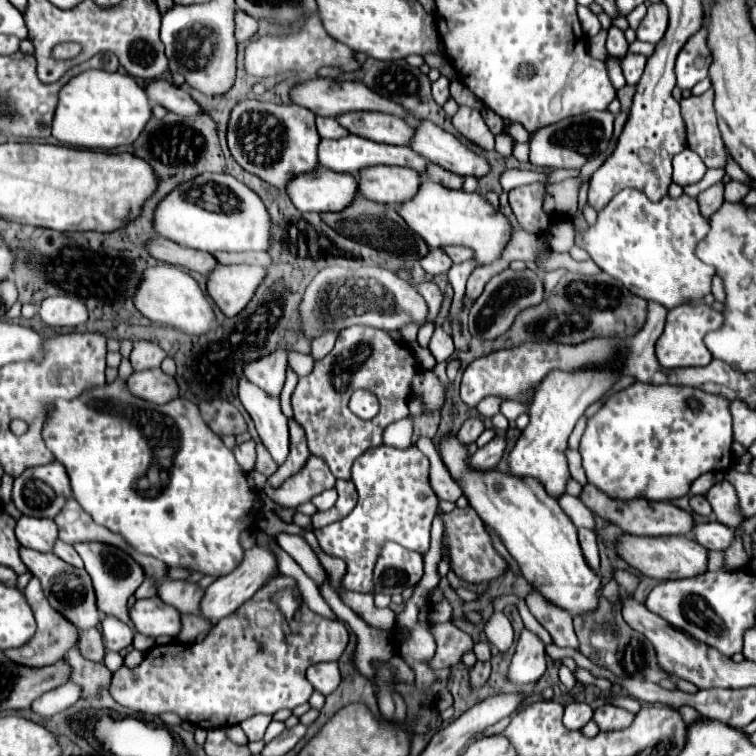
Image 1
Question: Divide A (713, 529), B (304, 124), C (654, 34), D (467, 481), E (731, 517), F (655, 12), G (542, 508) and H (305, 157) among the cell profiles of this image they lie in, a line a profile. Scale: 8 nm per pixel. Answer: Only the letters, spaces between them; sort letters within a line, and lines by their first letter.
A
B H
C F
D G
E

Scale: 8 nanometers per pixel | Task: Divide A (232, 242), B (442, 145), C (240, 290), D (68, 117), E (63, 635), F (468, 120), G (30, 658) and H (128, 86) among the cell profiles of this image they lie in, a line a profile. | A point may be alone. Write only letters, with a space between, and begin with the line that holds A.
A
B
C
D H
E G
F

